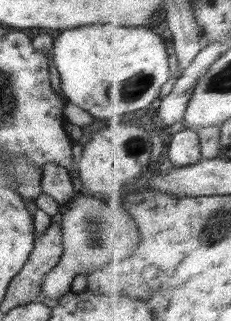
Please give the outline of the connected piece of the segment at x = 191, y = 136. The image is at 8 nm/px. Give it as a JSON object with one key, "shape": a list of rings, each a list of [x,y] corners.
{"shape":[[[187,128],[174,135],[170,143],[170,161],[175,166],[191,166],[204,159],[200,133]]]}

